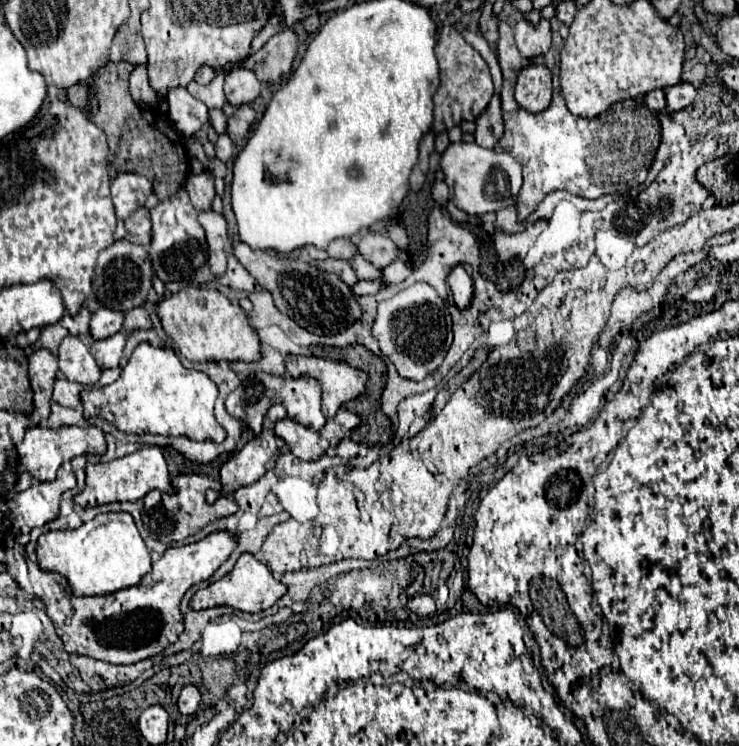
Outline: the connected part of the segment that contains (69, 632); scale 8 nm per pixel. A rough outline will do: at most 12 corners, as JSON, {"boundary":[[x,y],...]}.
{"boundary":[[236,537],[168,547],[138,585],[76,597],[58,573],[32,591],[64,651],[112,665],[160,655],[180,599]]}

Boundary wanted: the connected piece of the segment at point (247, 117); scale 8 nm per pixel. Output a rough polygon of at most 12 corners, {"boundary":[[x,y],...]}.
{"boundary":[[240,105],[228,119],[228,135],[244,139],[256,111]]}

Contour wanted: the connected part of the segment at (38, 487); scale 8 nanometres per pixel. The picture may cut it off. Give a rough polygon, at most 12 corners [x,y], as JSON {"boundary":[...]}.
{"boundary":[[68,465],[8,501],[16,531],[58,517],[60,495],[76,485]]}

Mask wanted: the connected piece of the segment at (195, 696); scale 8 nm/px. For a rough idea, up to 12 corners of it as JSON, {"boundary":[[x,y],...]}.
{"boundary":[[186,685],[178,697],[182,715],[196,713],[200,705],[200,691]]}

